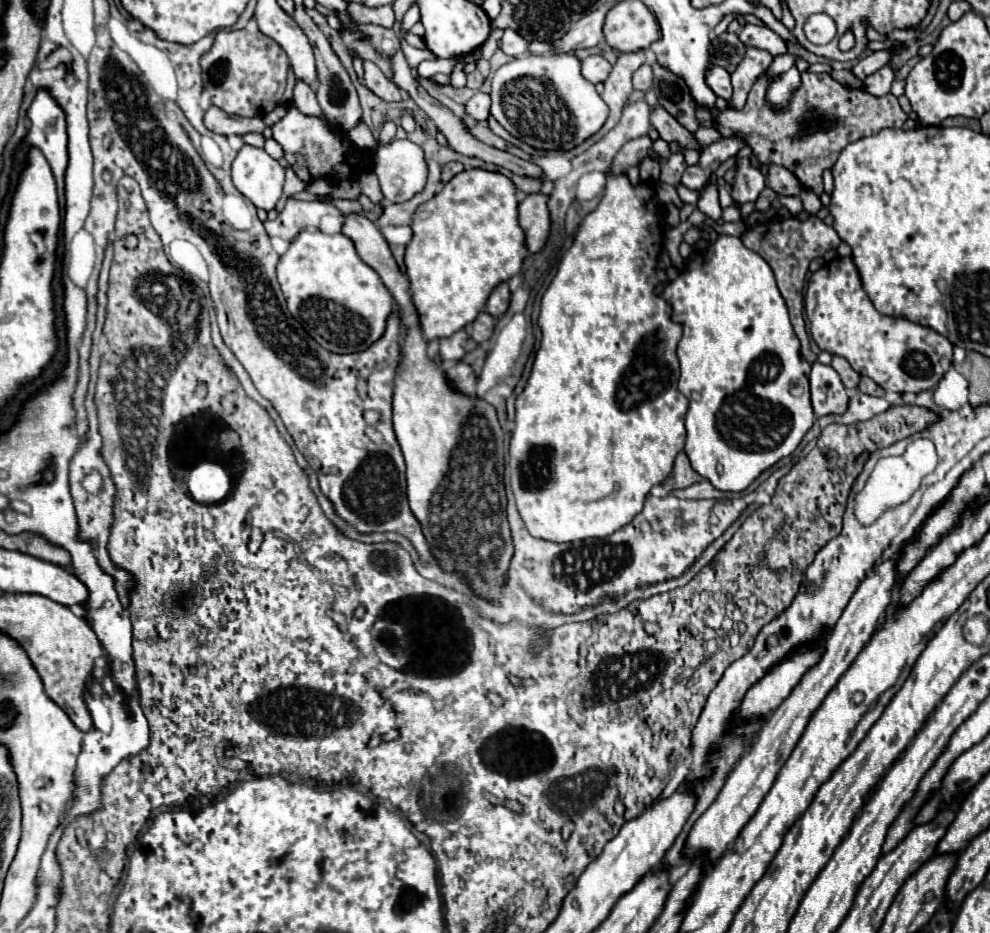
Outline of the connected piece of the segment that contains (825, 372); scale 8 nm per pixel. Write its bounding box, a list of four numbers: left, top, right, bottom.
[811,362,847,416]

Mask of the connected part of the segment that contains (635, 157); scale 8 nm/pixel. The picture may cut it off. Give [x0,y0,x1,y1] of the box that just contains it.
[611,136,651,172]

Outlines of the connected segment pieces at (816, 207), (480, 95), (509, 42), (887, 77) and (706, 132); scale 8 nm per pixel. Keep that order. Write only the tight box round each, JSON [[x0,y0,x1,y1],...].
[[801,190,821,214],[467,92,491,122],[501,30,529,58],[863,66,895,96],[695,128,721,148]]

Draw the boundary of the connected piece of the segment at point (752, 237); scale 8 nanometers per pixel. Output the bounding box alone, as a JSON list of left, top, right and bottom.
[741,216,841,362]

